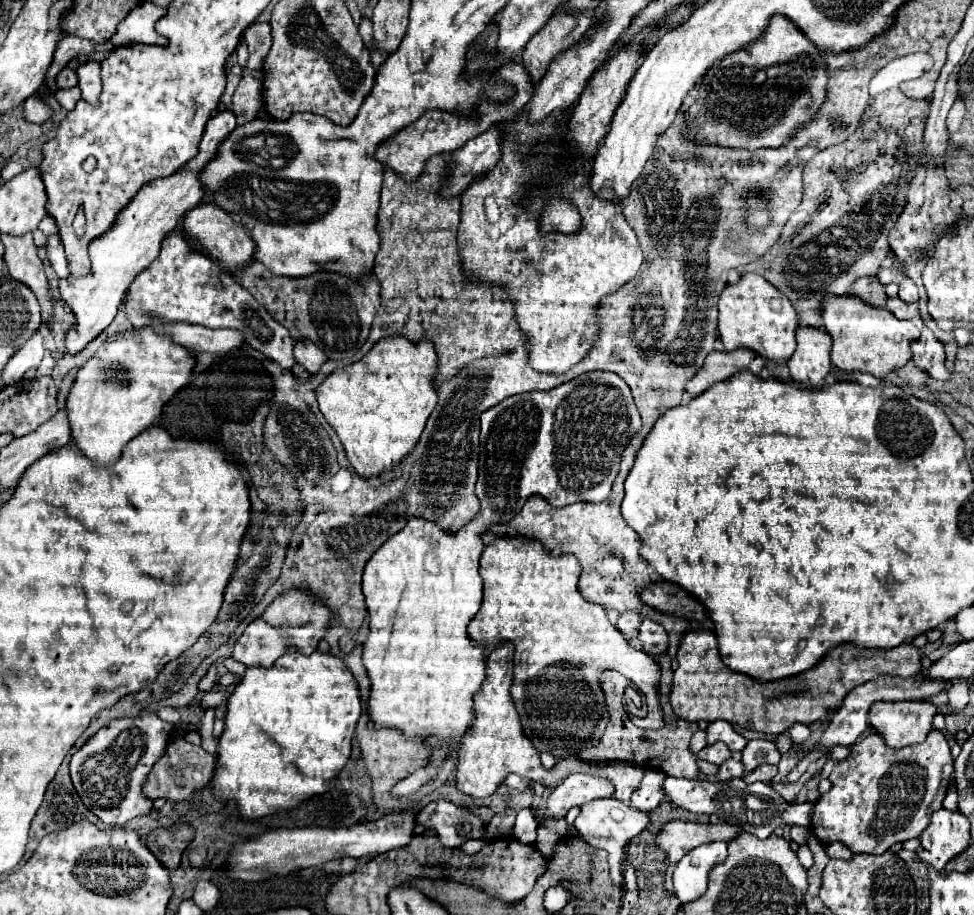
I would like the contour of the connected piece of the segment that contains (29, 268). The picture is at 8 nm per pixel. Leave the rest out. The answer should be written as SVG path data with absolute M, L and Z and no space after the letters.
M23 234L23 236L1 236L1 242L5 246L5 264L9 270L9 276L13 280L19 280L21 284L29 286L39 304L41 304L41 316L47 322L51 318L53 312L53 304L55 300L49 298L49 284L43 272L43 264L37 256L37 246L33 244L33 236L31 234Z

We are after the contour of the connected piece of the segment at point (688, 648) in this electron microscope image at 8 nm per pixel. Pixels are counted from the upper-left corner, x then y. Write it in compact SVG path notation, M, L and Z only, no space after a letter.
M689 632L683 636L677 652L677 670L673 676L671 706L673 712L689 722L725 720L741 728L781 734L793 724L811 724L823 720L829 712L841 708L843 698L855 688L879 676L911 678L921 672L921 650L913 644L901 644L887 652L871 656L853 644L833 648L815 668L775 682L759 682L727 668L717 650L717 638L711 632Z

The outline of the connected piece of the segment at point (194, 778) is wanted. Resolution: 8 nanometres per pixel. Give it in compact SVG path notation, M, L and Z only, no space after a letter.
M179 736L167 746L167 752L155 762L151 774L147 776L147 782L143 784L143 796L155 800L159 796L181 802L187 800L193 792L203 790L205 784L209 784L215 768L215 758L207 754L201 746L193 746L185 740L185 736Z

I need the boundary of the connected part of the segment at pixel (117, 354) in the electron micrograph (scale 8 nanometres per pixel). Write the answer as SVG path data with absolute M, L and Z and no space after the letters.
M153 328L131 332L129 338L105 342L79 370L67 398L73 440L95 464L115 464L123 446L149 428L167 400L189 384L197 354L179 346L171 336Z

